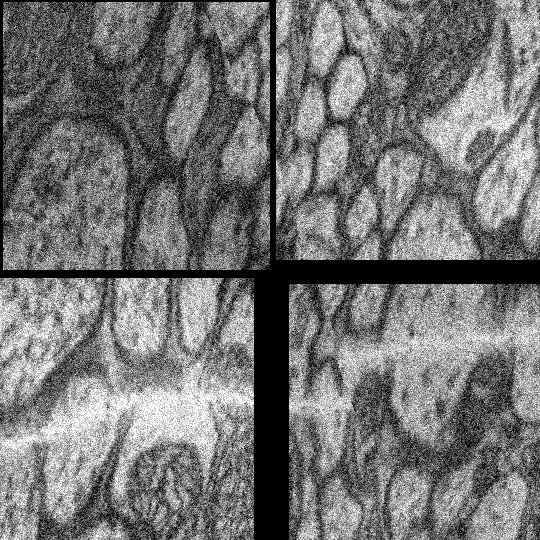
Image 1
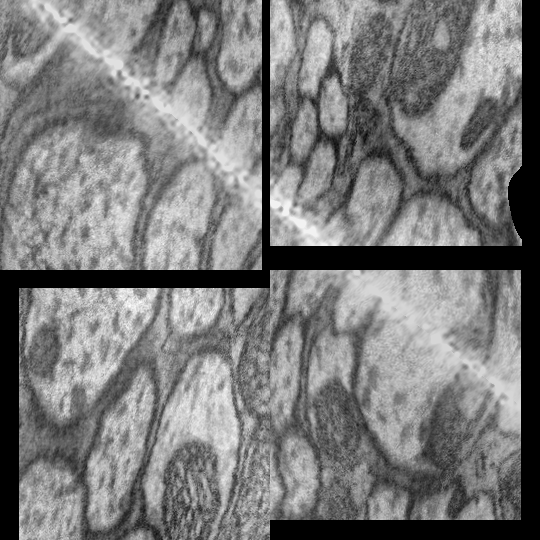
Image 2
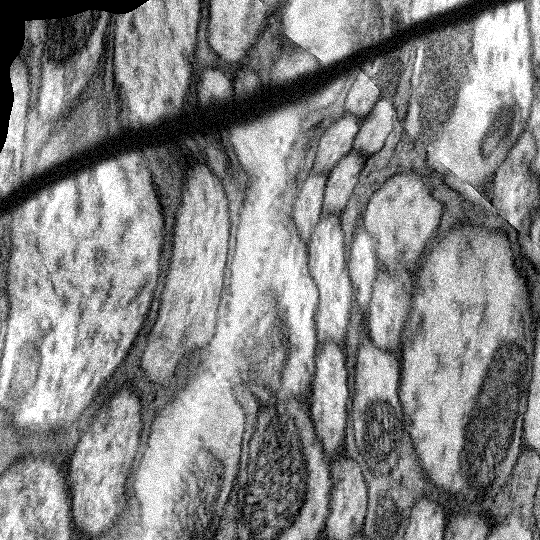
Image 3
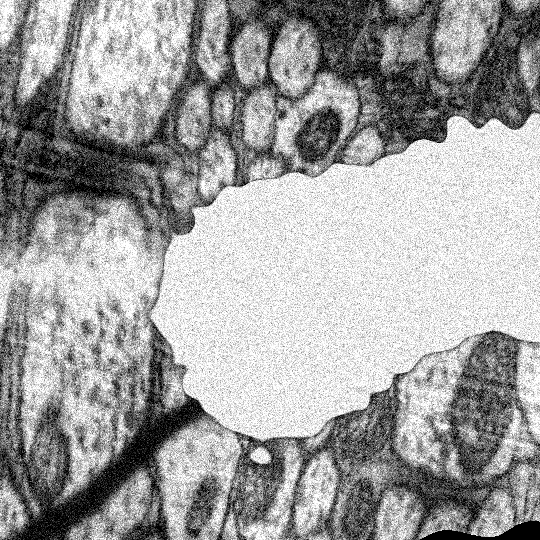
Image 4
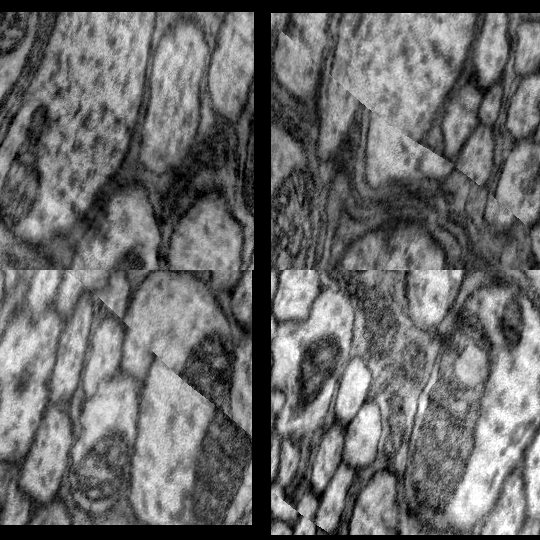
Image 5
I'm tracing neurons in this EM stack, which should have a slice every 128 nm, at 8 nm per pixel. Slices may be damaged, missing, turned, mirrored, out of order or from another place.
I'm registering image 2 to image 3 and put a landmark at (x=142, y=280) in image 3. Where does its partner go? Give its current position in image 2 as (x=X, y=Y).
(x=125, y=262)

